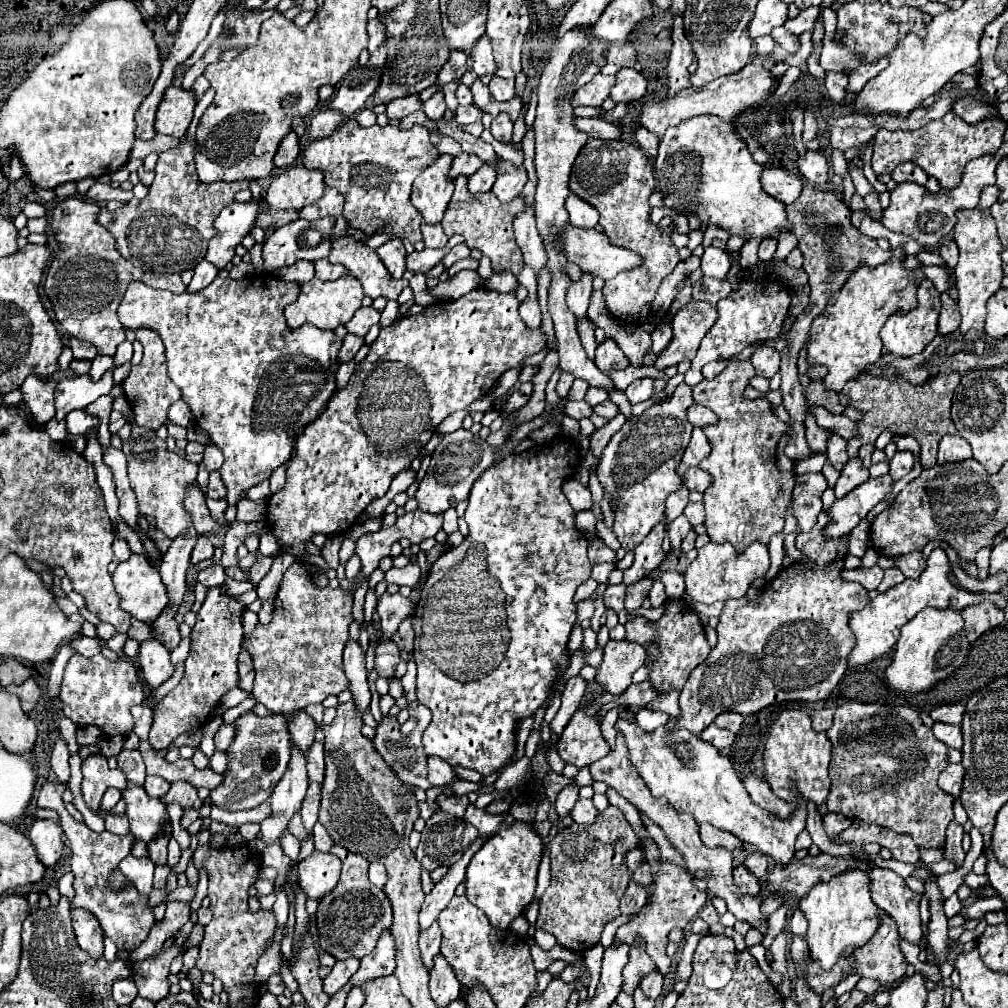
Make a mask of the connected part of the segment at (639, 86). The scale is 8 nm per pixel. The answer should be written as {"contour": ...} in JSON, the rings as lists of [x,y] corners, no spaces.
{"contour":[[[623,68],[617,74],[617,84],[611,90],[611,98],[615,102],[631,102],[631,100],[641,100],[647,90],[647,78],[633,70],[633,68]]]}

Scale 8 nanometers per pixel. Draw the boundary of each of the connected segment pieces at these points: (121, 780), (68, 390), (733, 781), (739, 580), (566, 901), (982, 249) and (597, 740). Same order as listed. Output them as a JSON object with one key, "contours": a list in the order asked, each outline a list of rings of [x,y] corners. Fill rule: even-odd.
{"contours":[[[[93,754],[89,758],[83,760],[83,784],[81,784],[81,792],[83,792],[83,800],[85,804],[97,812],[101,806],[101,798],[105,794],[107,788],[115,786],[115,788],[125,788],[127,778],[125,774],[117,768],[117,770],[109,770],[107,766],[107,758],[103,758],[101,754]]],[[[107,370],[99,382],[91,382],[89,374],[61,380],[55,390],[55,420],[63,420],[71,410],[85,410],[99,396],[107,394],[113,386],[113,372]]],[[[619,718],[615,728],[625,738],[631,764],[655,798],[667,798],[677,812],[691,814],[699,824],[707,822],[735,834],[739,840],[757,846],[761,854],[773,858],[781,866],[787,866],[795,856],[795,838],[805,830],[807,808],[803,802],[797,806],[791,820],[773,818],[751,802],[729,758],[721,756],[715,746],[699,740],[699,736],[689,730],[659,726],[653,732],[643,732],[635,722],[625,718]]],[[[709,542],[699,550],[697,560],[693,560],[685,572],[685,592],[693,602],[713,604],[717,600],[725,602],[729,598],[741,598],[751,586],[755,576],[763,576],[769,568],[769,552],[761,542],[751,544],[743,554],[737,554],[731,544]]],[[[609,806],[607,810],[599,812],[597,820],[593,824],[571,824],[567,828],[561,828],[551,842],[551,886],[541,896],[541,910],[537,928],[543,928],[545,932],[553,934],[557,938],[557,944],[561,944],[567,950],[573,952],[585,952],[587,948],[595,946],[601,938],[603,926],[619,916],[619,900],[627,890],[629,874],[625,866],[625,856],[629,850],[639,848],[639,838],[635,836],[633,828],[625,820],[623,812],[615,806]]],[[[989,186],[981,190],[979,204],[973,210],[959,210],[957,212],[957,224],[953,228],[953,240],[959,246],[959,264],[955,266],[955,278],[957,278],[957,290],[959,290],[959,312],[961,312],[961,332],[967,332],[971,328],[983,330],[985,316],[987,316],[987,300],[1001,288],[1003,268],[1001,268],[1001,252],[1003,246],[997,238],[997,228],[993,222],[993,216],[989,208],[997,202],[999,188]]],[[[581,710],[573,714],[555,748],[567,764],[579,762],[573,764],[577,768],[589,766],[591,762],[609,754],[609,744],[601,736],[601,724],[595,716],[589,718]]]]}

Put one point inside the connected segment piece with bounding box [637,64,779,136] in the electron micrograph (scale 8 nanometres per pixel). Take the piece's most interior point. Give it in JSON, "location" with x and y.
{"location":[725,97]}

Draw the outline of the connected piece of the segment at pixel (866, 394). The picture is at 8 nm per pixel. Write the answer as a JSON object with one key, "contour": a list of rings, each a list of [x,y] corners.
{"contour":[[[949,372],[947,376],[935,376],[923,386],[913,386],[903,378],[887,380],[887,378],[873,378],[867,374],[849,380],[843,386],[843,392],[851,398],[851,406],[863,412],[863,420],[857,422],[859,434],[853,440],[849,440],[849,450],[847,450],[849,457],[857,458],[857,452],[863,444],[875,444],[877,436],[883,430],[891,430],[893,434],[913,436],[921,444],[923,464],[935,466],[939,440],[947,434],[957,434],[949,410],[951,410],[951,396],[959,380],[961,376],[957,372]]]}

